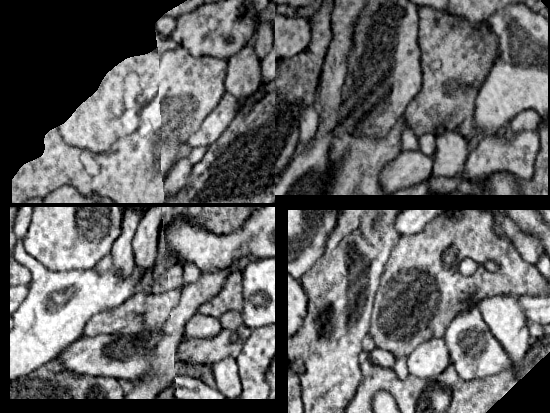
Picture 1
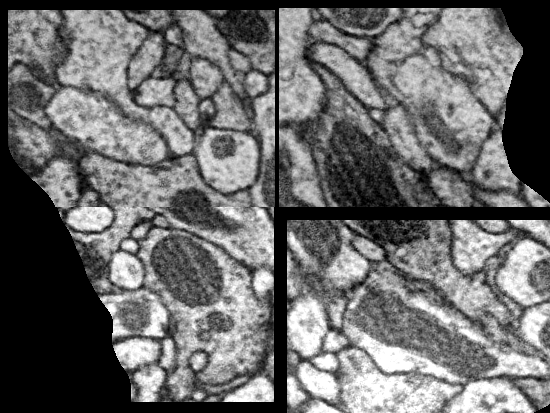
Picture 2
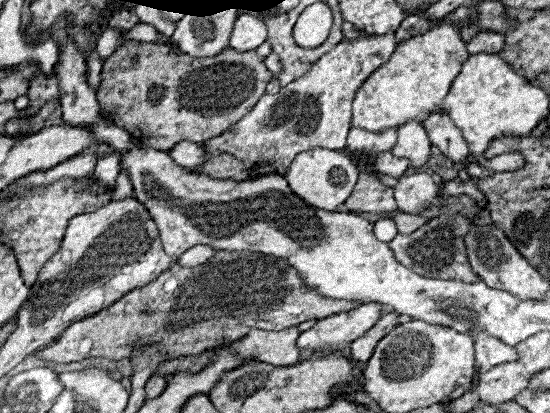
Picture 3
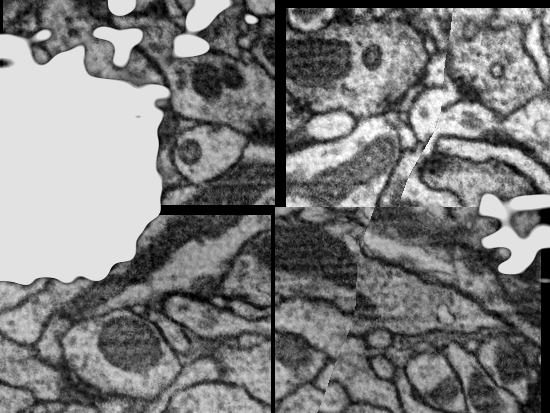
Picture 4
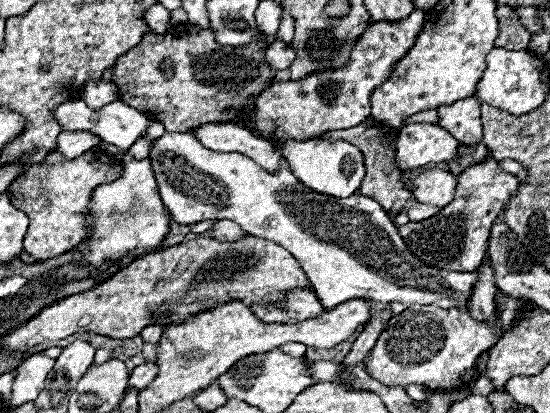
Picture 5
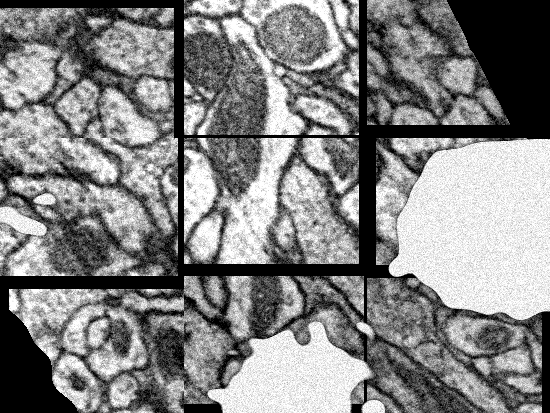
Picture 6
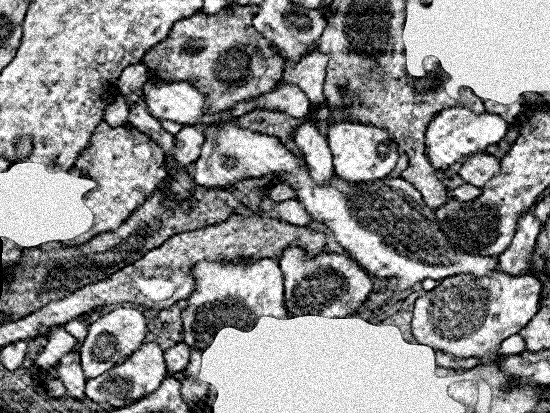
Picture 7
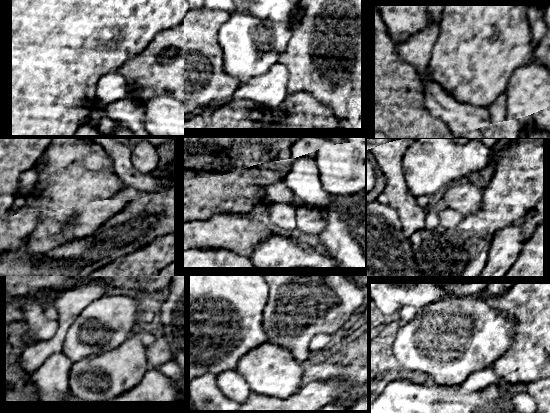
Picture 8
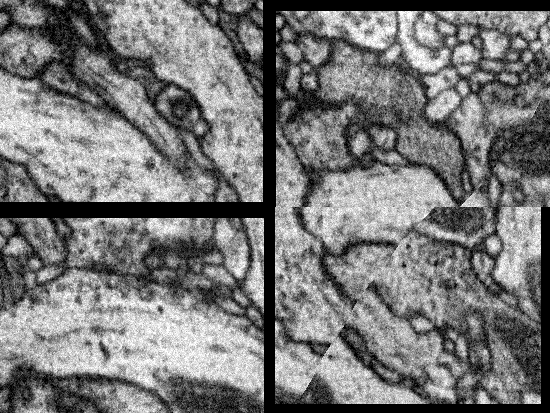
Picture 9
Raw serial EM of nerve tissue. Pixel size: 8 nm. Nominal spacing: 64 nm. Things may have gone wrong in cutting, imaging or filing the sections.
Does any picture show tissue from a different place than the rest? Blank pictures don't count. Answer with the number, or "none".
9

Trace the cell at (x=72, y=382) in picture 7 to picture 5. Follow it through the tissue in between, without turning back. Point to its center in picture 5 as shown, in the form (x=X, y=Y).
(x=30, y=377)

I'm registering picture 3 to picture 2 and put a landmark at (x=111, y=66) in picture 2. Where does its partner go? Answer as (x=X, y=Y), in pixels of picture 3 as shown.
(x=461, y=110)

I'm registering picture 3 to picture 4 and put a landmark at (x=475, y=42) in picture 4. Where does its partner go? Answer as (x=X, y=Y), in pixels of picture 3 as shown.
(x=40, y=68)

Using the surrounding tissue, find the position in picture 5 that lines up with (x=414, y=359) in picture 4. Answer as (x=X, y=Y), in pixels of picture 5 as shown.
(x=119, y=362)

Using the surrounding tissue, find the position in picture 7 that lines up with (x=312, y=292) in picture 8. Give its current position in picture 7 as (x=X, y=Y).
(x=326, y=281)

